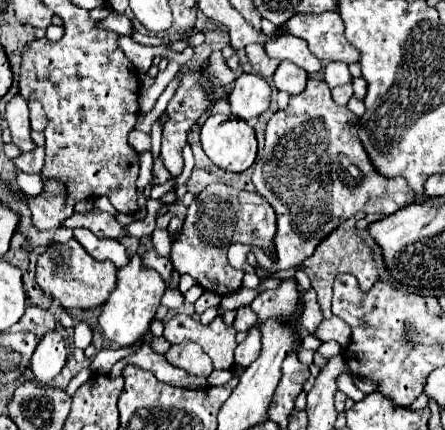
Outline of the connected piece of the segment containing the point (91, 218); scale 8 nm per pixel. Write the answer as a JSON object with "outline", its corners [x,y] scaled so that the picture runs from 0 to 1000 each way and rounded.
{"outline":[[[218,484],[196,493],[196,498],[169,493],[160,507],[142,512],[142,530],[160,530],[160,535],[169,535],[169,530],[200,530],[227,553],[272,553],[272,549],[281,549],[276,526],[249,498],[227,493]]]}

